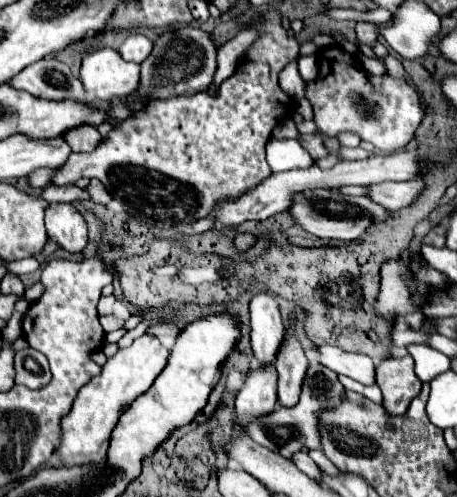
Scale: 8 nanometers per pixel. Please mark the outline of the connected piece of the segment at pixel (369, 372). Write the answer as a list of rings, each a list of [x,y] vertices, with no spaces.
[[[317,345],[315,351],[317,351],[321,365],[325,365],[327,369],[331,369],[339,375],[347,375],[365,385],[375,383],[375,369],[373,369],[371,357],[347,353],[333,345]]]

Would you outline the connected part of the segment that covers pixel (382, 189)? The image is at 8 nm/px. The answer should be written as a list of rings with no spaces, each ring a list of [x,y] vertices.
[[[421,179],[403,181],[403,183],[389,181],[379,185],[367,185],[367,199],[383,205],[385,209],[397,211],[399,207],[407,207],[409,203],[413,203],[423,187],[425,183]]]

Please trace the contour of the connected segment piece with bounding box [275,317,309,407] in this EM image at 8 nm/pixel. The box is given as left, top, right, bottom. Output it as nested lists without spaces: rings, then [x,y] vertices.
[[[293,317],[289,319],[289,325],[285,327],[285,339],[281,343],[281,349],[277,351],[275,357],[275,367],[279,373],[279,405],[283,407],[295,407],[299,401],[299,391],[307,373],[307,357],[297,341],[295,329],[293,327]]]

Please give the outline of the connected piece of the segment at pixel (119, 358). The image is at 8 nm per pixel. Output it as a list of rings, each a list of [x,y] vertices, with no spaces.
[[[141,335],[129,347],[119,349],[111,359],[107,359],[101,375],[81,387],[73,401],[71,413],[63,417],[61,445],[55,451],[61,457],[63,467],[103,463],[103,459],[107,459],[109,435],[115,423],[119,421],[121,413],[153,385],[155,377],[165,369],[167,357],[169,349],[157,337]]]

